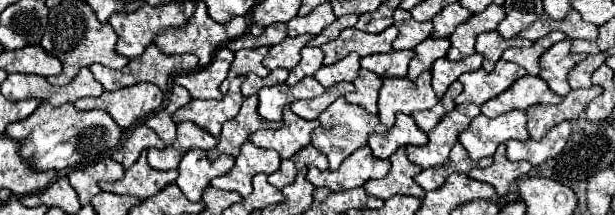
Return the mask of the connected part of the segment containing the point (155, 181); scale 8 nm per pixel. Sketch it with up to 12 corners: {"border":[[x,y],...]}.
{"border":[[147,151],[125,169],[123,179],[99,185],[103,191],[147,199],[177,179],[177,171],[157,171]]}

